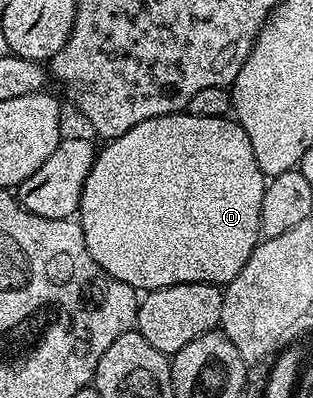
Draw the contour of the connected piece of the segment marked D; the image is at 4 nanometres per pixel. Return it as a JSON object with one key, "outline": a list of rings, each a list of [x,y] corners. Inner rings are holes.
{"outline":[[[187,111],[162,115],[154,119],[146,119],[146,123],[138,123],[138,127],[130,127],[126,135],[111,138],[105,149],[101,148],[96,154],[96,161],[90,167],[90,175],[86,175],[86,183],[82,187],[82,199],[78,210],[78,220],[86,247],[104,272],[114,279],[132,286],[137,291],[151,291],[161,289],[167,285],[181,285],[182,283],[198,283],[205,281],[207,285],[227,286],[246,267],[246,259],[256,250],[262,240],[260,232],[260,216],[262,215],[262,195],[266,178],[258,167],[258,159],[254,159],[254,147],[250,147],[250,139],[240,122],[228,117],[202,119],[198,115],[190,115]]]}

